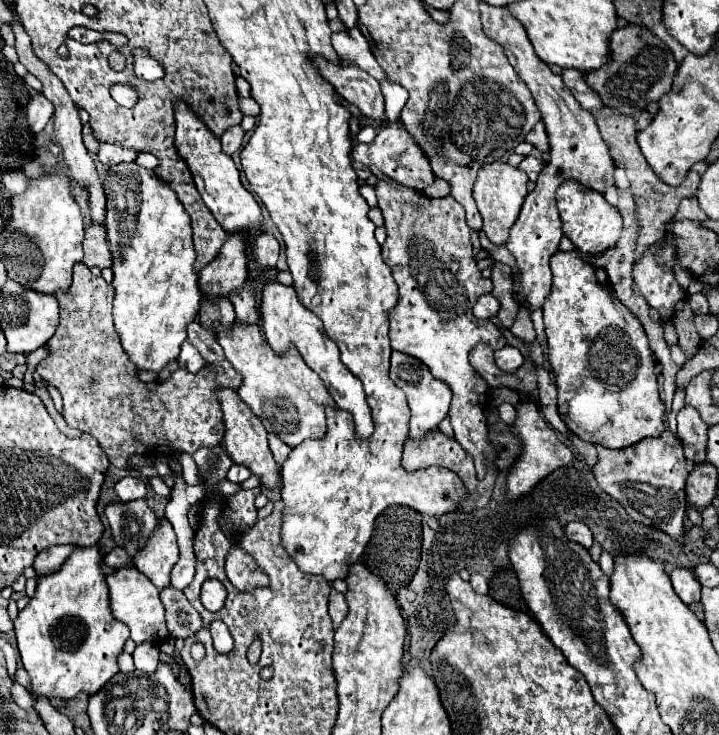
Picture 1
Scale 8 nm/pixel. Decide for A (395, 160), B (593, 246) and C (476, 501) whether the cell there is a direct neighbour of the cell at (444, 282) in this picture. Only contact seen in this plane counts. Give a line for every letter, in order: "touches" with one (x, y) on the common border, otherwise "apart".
A: touches (405, 186)
B: apart
C: touches (469, 455)

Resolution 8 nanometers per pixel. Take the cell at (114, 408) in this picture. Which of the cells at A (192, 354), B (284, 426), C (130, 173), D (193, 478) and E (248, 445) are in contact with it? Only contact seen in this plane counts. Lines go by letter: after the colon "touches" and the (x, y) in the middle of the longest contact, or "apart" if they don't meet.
A: touches (192, 372)
B: touches (238, 370)
C: touches (118, 332)
D: touches (185, 453)
E: touches (221, 409)

